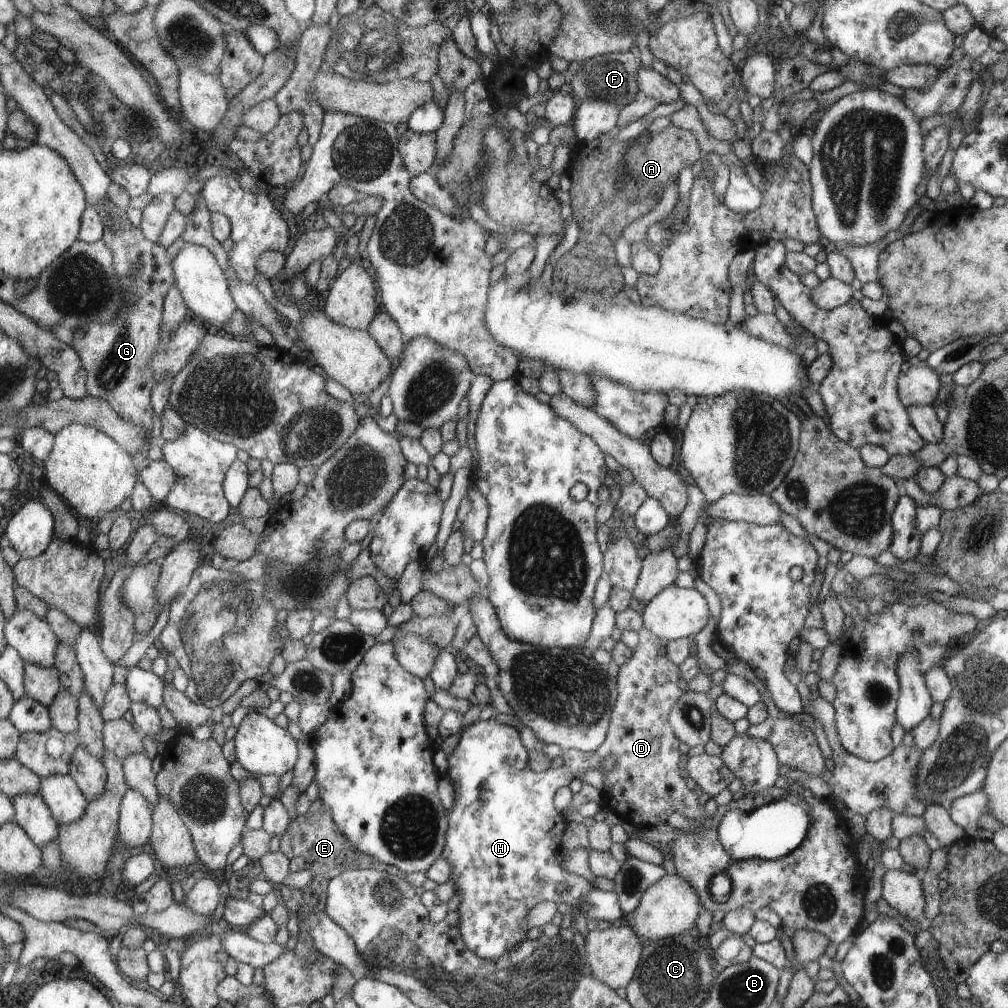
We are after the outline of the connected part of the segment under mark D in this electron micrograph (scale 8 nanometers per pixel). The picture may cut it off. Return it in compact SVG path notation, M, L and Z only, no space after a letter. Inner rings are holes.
M652 635L652 638L645 640L645 642L640 642L636 649L633 651L632 658L630 658L629 662L626 662L623 666L620 666L620 672L618 672L617 678L619 679L619 698L616 698L616 706L612 710L611 721L610 721L610 729L608 730L607 739L599 747L599 749L594 750L593 752L581 753L578 750L570 749L563 750L562 752L562 760L564 761L563 768L570 770L572 774L576 774L576 778L581 778L583 782L583 777L588 770L592 770L592 768L596 768L602 773L604 777L604 789L601 791L601 796L603 798L604 803L607 805L607 809L609 811L614 812L622 822L626 822L634 826L635 828L658 828L658 824L664 824L666 820L668 820L668 816L672 814L672 812L679 812L688 820L692 820L692 822L700 822L703 823L708 820L706 817L705 810L702 810L702 805L698 804L698 796L688 788L688 784L682 780L682 772L680 772L680 752L678 752L678 746L680 746L680 742L678 742L679 738L675 734L674 728L671 726L670 715L671 711L674 709L676 702L679 702L680 696L687 692L687 682L682 680L680 676L680 668L678 665L673 664L672 661L668 658L668 650L666 650L666 645L668 641L660 640L660 638ZM606 756L612 756L614 758L614 762L616 762L616 768L612 770L612 772L606 772L604 768L602 768L602 762L606 760Z

